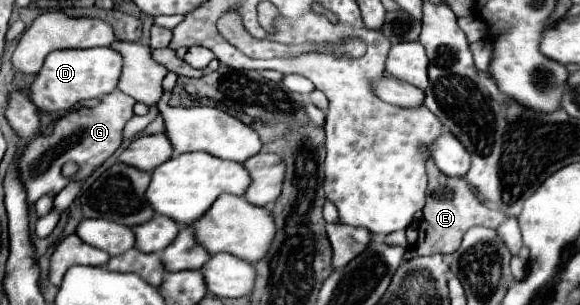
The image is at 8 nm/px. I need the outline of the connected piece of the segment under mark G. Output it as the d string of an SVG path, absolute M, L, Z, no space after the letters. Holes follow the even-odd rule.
M113 90L97 106L77 108L57 118L53 134L37 136L19 158L21 180L27 190L29 204L35 204L43 194L59 194L67 186L67 182L83 180L99 164L103 164L121 146L121 132L127 120L133 116L133 104L133 98L119 90ZM65 162L75 162L79 166L77 174L73 174L71 178L61 174Z

